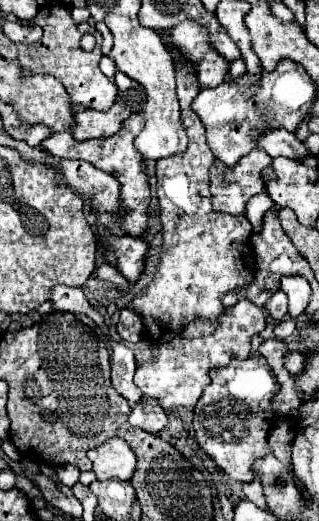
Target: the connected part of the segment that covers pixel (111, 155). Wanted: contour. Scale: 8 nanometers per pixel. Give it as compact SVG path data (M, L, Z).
M134 114L134 116L130 116L130 120L126 120L122 124L120 132L116 132L114 136L108 136L108 138L92 138L92 140L86 140L86 142L76 142L70 132L60 132L60 134L52 134L50 138L46 138L42 142L42 148L46 152L50 152L52 156L66 158L66 160L86 160L92 166L106 170L108 174L112 174L122 184L122 204L120 204L118 214L122 218L120 228L128 236L142 236L148 228L150 188L148 188L146 164L144 164L144 156L134 148L134 138L142 130L142 124L144 124L142 116Z

